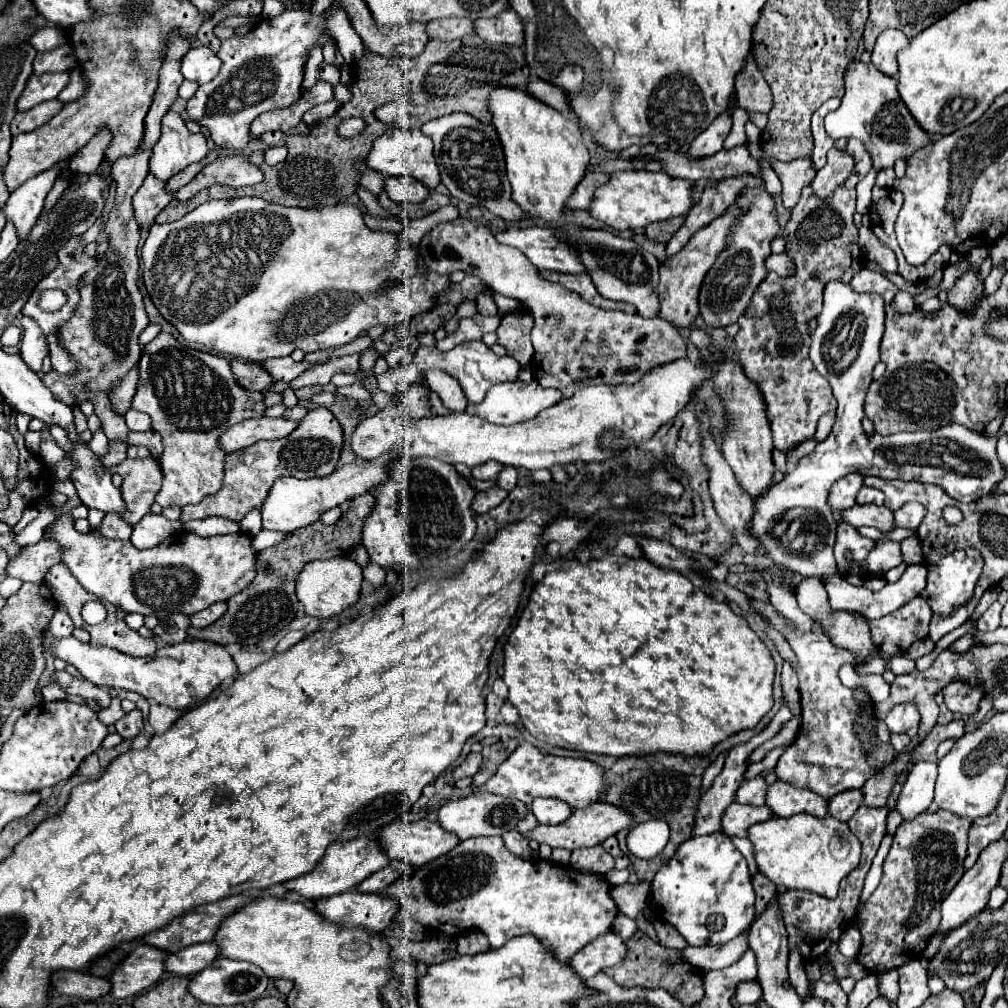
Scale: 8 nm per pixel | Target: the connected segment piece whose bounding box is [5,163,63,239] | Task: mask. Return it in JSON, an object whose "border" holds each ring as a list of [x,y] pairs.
{"border":[[[55,163],[51,169],[35,175],[33,179],[25,181],[17,191],[11,193],[5,205],[5,215],[17,227],[19,239],[27,237],[27,233],[35,225],[39,213],[43,211],[45,197],[51,191],[55,179],[61,175],[61,171],[63,171],[61,163]]]}

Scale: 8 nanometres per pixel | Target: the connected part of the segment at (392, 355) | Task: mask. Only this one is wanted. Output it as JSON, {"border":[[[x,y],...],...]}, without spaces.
{"border":[[[400,347],[399,349],[389,351],[384,355],[384,358],[392,369],[413,361],[413,355],[409,352],[407,347]]]}

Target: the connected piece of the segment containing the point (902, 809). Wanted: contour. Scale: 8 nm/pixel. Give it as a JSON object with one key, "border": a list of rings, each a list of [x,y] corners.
{"border":[[[919,761],[909,771],[895,805],[895,811],[903,817],[903,821],[911,821],[927,811],[927,807],[933,803],[935,779],[937,779],[937,763]]]}

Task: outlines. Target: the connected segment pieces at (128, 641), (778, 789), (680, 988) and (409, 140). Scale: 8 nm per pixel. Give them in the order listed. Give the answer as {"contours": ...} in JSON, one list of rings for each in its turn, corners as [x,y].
{"contours":[[[[107,605],[107,619],[99,625],[77,625],[85,627],[91,633],[91,645],[95,647],[111,647],[121,653],[133,655],[133,657],[151,657],[157,651],[157,645],[153,639],[143,639],[137,635],[137,631],[127,629],[123,617],[125,613],[115,609],[115,605]]],[[[775,781],[767,789],[767,805],[777,817],[791,817],[797,813],[809,813],[815,817],[827,815],[827,799],[811,789],[797,789],[791,783]]],[[[637,931],[629,941],[627,941],[627,957],[623,963],[605,969],[605,975],[609,975],[617,985],[621,987],[661,987],[665,991],[669,991],[675,999],[679,999],[683,1005],[693,1007],[697,1005],[703,997],[705,997],[705,989],[703,989],[703,975],[699,969],[695,969],[693,965],[689,965],[681,951],[677,949],[669,949],[659,945],[657,941],[653,941],[651,937],[647,937],[645,933]]],[[[389,129],[379,139],[375,139],[375,145],[371,153],[367,155],[367,167],[387,175],[387,177],[399,177],[409,175],[421,181],[423,185],[429,185],[433,189],[439,183],[439,169],[433,157],[433,145],[431,139],[425,137],[419,129]]]]}

